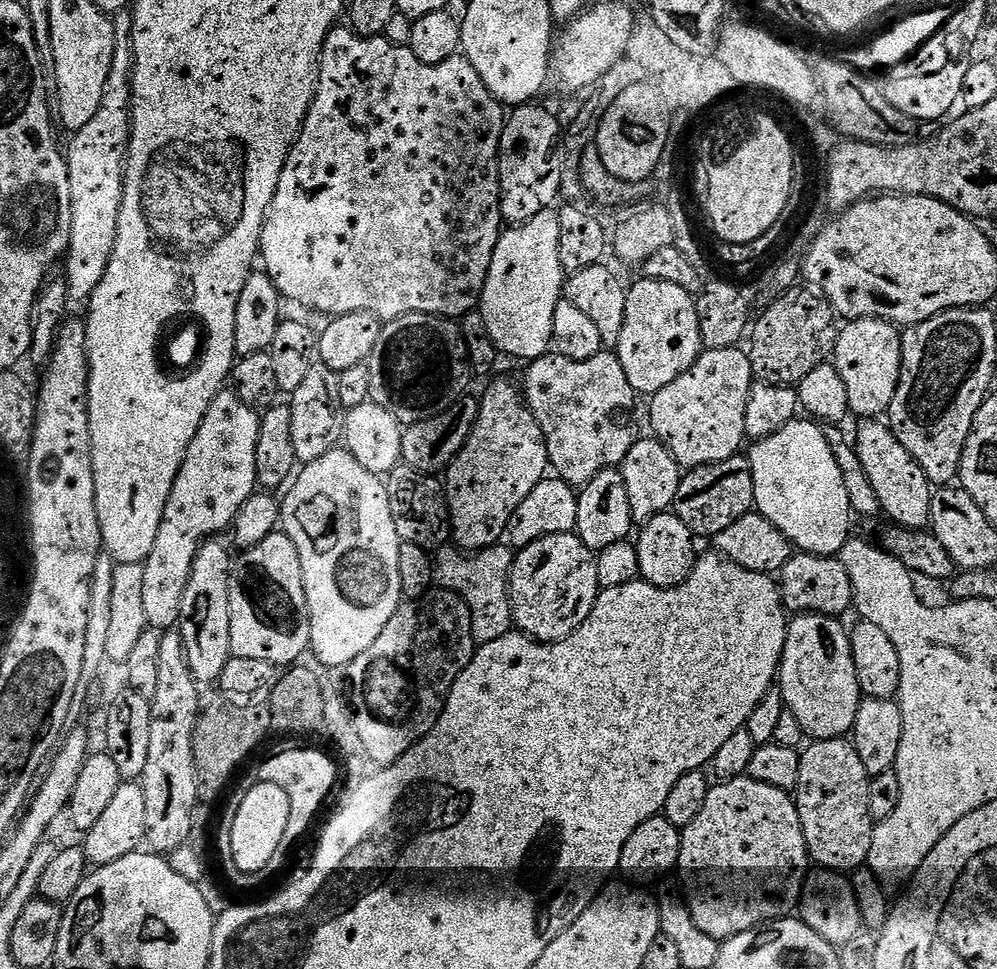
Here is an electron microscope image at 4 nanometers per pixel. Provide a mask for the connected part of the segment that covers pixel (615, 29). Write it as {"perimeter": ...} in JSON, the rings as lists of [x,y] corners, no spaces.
{"perimeter":[[[620,4],[600,6],[589,9],[567,27],[569,30],[564,36],[564,45],[559,45],[554,56],[555,71],[560,71],[561,82],[572,92],[591,89],[596,77],[620,56],[628,40],[633,9],[623,8]]]}

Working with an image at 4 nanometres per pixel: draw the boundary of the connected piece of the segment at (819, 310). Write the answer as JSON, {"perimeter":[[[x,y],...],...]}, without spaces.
{"perimeter":[[[786,291],[773,299],[772,305],[764,312],[764,321],[758,326],[756,324],[750,332],[750,342],[752,340],[753,344],[750,355],[755,375],[776,386],[783,385],[787,376],[802,378],[810,374],[812,369],[825,363],[836,351],[838,316],[832,305],[815,291],[798,291]]]}

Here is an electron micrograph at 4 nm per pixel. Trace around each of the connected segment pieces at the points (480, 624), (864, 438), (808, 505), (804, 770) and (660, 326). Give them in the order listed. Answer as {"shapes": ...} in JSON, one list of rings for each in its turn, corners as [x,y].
{"shapes":[[[[504,544],[493,545],[483,549],[462,562],[450,561],[444,572],[444,582],[472,609],[472,629],[479,645],[490,646],[494,641],[509,635],[514,621],[510,595],[510,573],[515,564],[515,553],[511,547]]],[[[865,419],[860,433],[854,436],[855,450],[861,459],[862,469],[878,496],[883,515],[892,519],[893,525],[909,530],[924,530],[932,523],[932,498],[934,485],[928,480],[910,451],[906,450],[892,433],[887,423]]],[[[807,419],[799,420],[789,424],[775,436],[769,436],[767,440],[755,445],[756,453],[753,454],[750,465],[750,471],[755,476],[755,511],[772,521],[774,526],[778,526],[778,530],[782,530],[785,538],[792,543],[793,549],[809,556],[836,558],[853,535],[854,513],[850,494],[847,493],[842,470],[839,469],[838,462],[827,445],[823,427]]],[[[841,738],[839,740],[818,740],[809,745],[808,749],[803,749],[800,758],[800,782],[794,793],[796,809],[802,822],[802,834],[806,838],[808,855],[813,865],[821,864],[824,867],[821,869],[829,873],[852,874],[867,865],[868,856],[872,853],[873,781],[869,777],[866,766],[862,766],[862,758],[858,758],[855,743]]],[[[640,278],[627,293],[625,324],[618,345],[618,355],[630,386],[645,398],[657,396],[680,376],[686,375],[705,351],[697,297],[674,282]]]]}

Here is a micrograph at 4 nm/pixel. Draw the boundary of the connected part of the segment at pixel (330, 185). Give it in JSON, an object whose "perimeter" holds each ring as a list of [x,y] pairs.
{"perimeter":[[[337,26],[328,33],[324,49],[320,55],[320,83],[316,86],[316,98],[312,102],[312,109],[308,111],[308,117],[304,119],[299,137],[288,157],[288,165],[284,167],[282,178],[278,182],[278,190],[272,199],[272,206],[268,210],[268,223],[264,226],[264,233],[260,239],[260,256],[262,264],[264,260],[263,271],[274,282],[274,286],[280,292],[285,301],[293,300],[296,304],[301,304],[304,308],[313,308],[316,312],[325,312],[328,318],[337,318],[340,316],[354,315],[356,313],[368,313],[376,316],[381,322],[388,320],[400,320],[403,316],[420,318],[456,318],[452,316],[467,317],[475,313],[481,307],[482,297],[485,288],[488,286],[488,271],[492,269],[492,261],[496,259],[496,250],[500,246],[502,235],[502,217],[501,217],[501,195],[502,195],[502,145],[504,129],[506,125],[506,108],[496,100],[494,94],[487,89],[482,78],[479,77],[477,70],[471,65],[471,62],[463,54],[457,54],[452,59],[441,64],[427,65],[422,62],[412,52],[411,47],[404,46],[399,48],[396,44],[391,44],[388,38],[368,39],[360,36],[353,30],[346,29],[343,26]]]}

